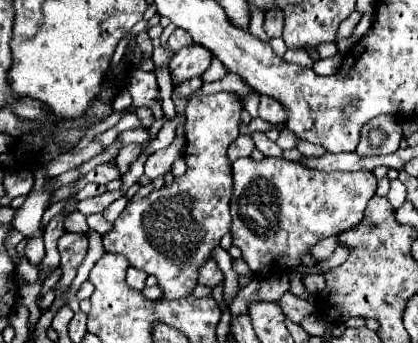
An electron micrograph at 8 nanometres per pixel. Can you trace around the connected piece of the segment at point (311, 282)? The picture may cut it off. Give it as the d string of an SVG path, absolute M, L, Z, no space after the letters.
M309 273L303 277L303 285L305 285L305 291L313 295L313 293L319 293L325 289L325 279L319 273Z

